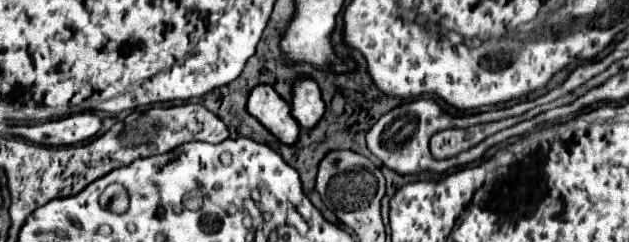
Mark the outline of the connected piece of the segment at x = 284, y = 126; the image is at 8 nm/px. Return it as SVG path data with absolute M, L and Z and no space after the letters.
M257 85L249 93L247 111L259 119L279 141L295 143L299 135L299 123L291 115L289 103L271 87Z

